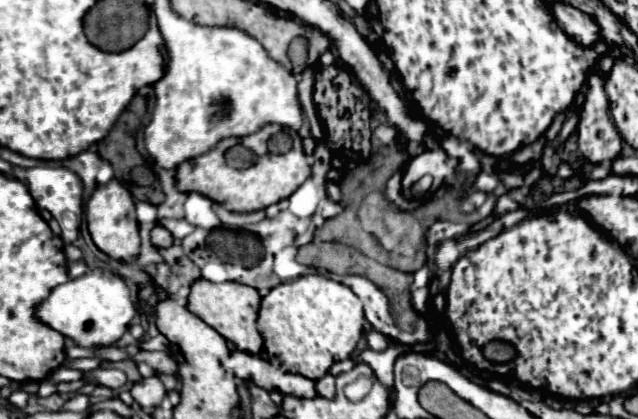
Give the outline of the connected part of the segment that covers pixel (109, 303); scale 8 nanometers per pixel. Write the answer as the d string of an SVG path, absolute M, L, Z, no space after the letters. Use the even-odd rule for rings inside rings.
M92 269L78 279L70 279L52 289L52 293L40 301L34 309L34 319L52 327L54 331L70 337L78 347L108 347L128 329L136 309L130 299L130 291L122 277L106 269Z

